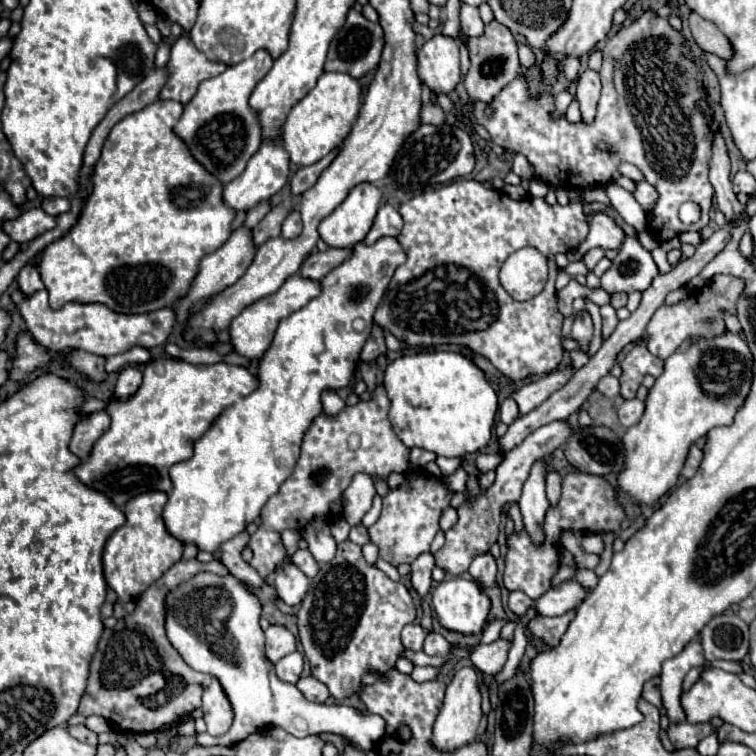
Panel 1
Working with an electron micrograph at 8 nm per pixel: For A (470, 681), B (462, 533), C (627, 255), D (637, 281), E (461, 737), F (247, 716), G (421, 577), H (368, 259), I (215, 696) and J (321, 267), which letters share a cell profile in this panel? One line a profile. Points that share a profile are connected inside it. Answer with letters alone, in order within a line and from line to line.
A E
B
C D
F
G
H
I
J

